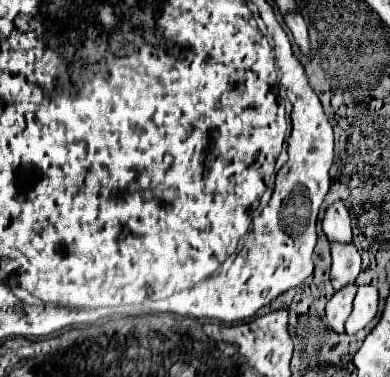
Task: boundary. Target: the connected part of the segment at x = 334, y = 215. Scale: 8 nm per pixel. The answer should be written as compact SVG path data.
M335 201L323 217L323 231L329 241L351 241L351 219L343 201Z

